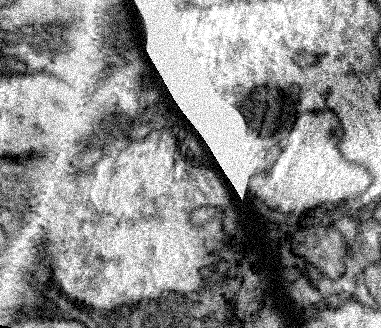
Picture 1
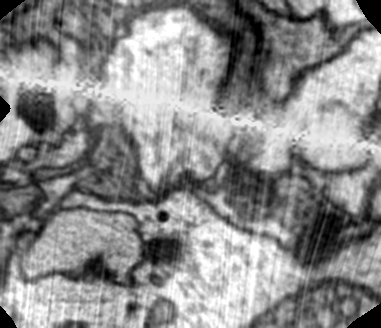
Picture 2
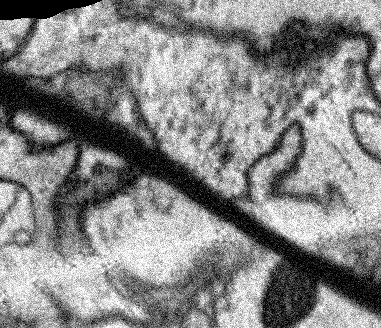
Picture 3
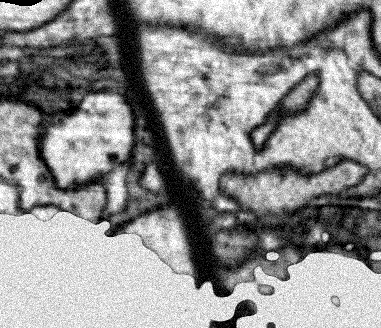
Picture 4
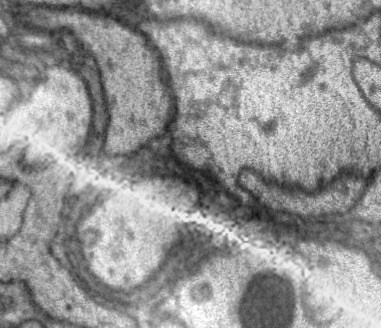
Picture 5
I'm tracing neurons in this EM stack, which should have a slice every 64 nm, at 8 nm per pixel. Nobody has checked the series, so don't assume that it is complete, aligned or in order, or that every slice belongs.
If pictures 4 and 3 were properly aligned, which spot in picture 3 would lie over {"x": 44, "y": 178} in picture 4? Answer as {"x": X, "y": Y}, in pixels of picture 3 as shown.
{"x": 15, "y": 143}

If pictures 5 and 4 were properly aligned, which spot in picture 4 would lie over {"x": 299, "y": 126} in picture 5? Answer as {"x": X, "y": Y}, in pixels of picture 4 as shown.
{"x": 296, "y": 135}

